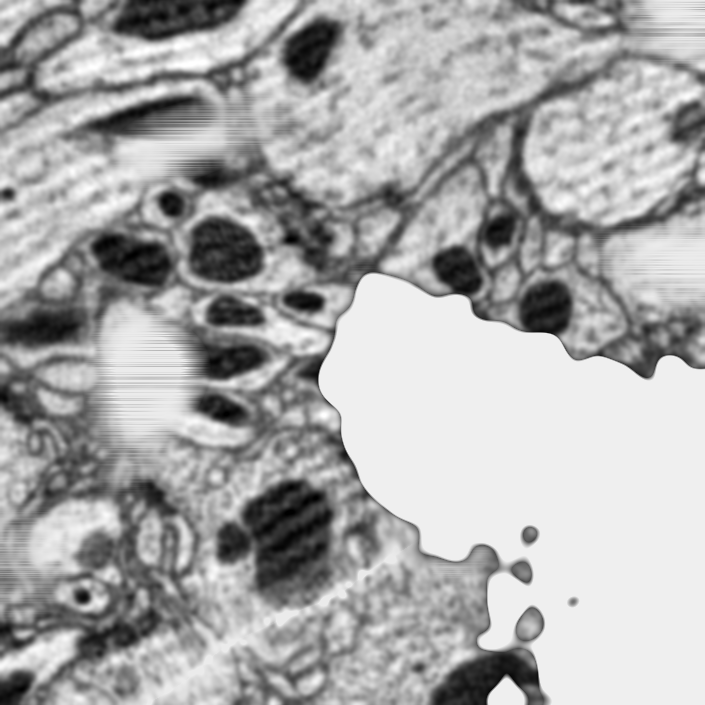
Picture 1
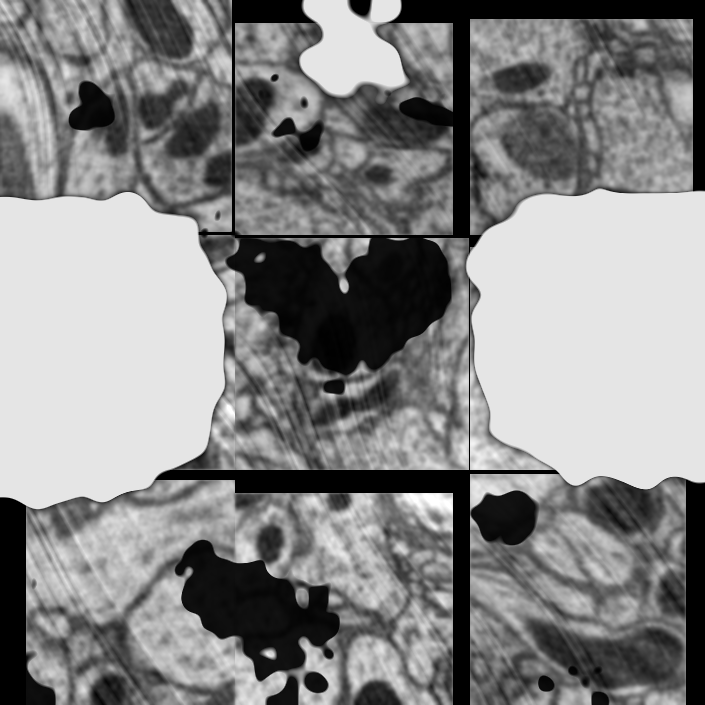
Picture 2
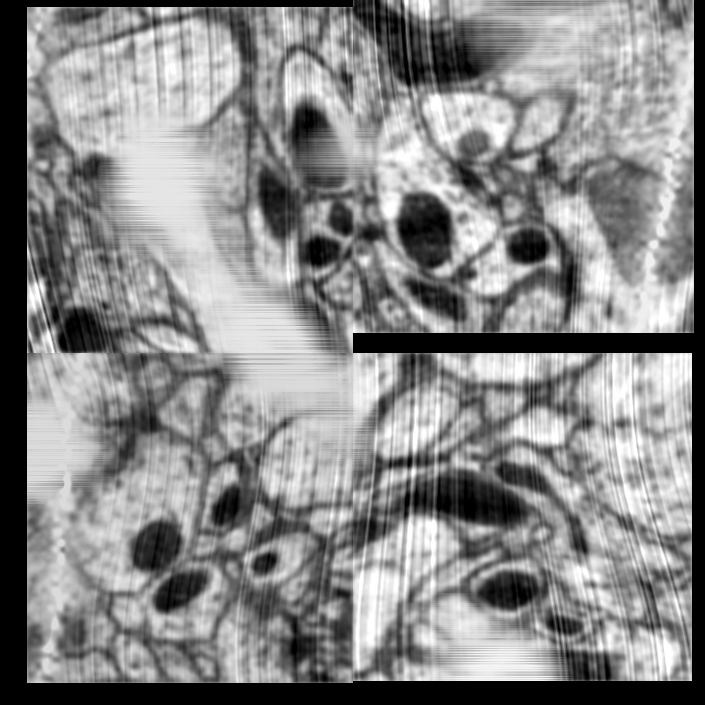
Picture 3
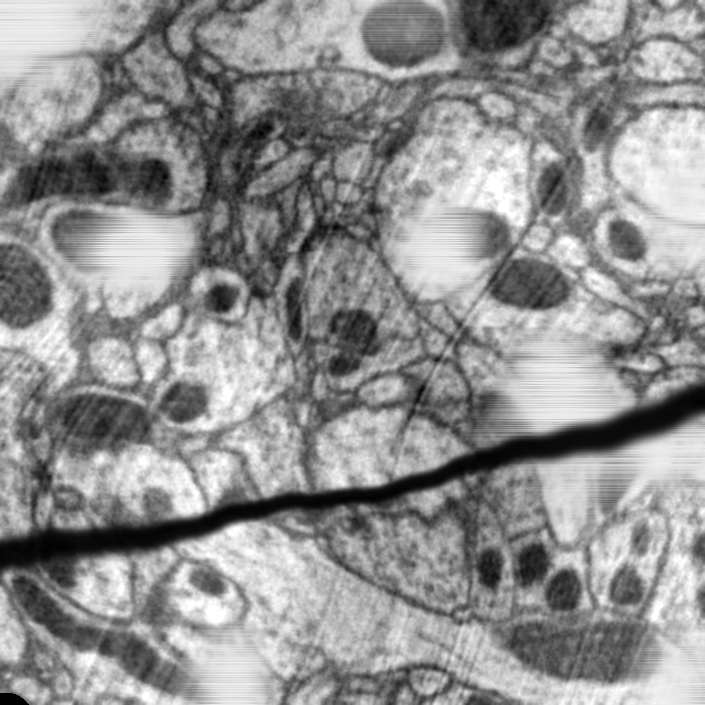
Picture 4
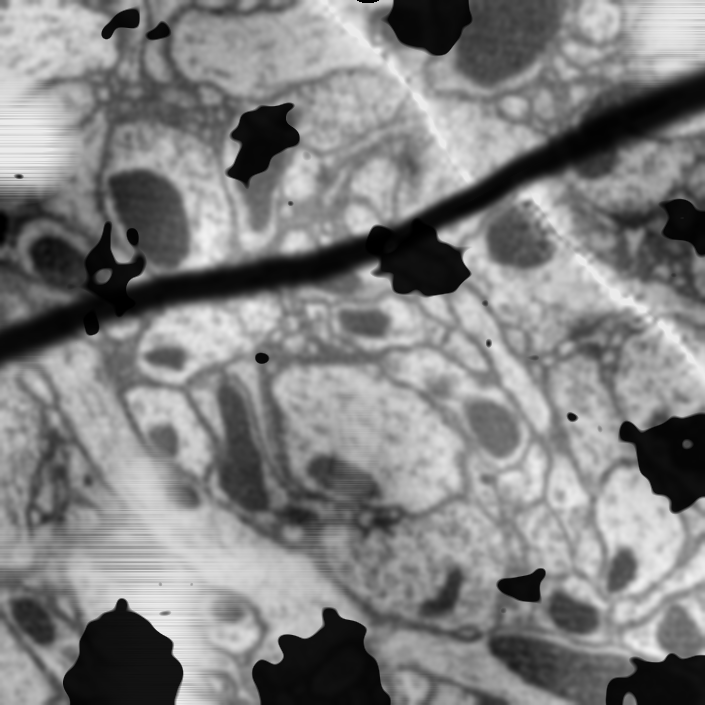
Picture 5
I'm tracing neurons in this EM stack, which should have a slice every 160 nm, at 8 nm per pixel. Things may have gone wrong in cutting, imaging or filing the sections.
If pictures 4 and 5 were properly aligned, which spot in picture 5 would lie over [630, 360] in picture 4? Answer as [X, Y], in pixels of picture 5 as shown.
[613, 327]

